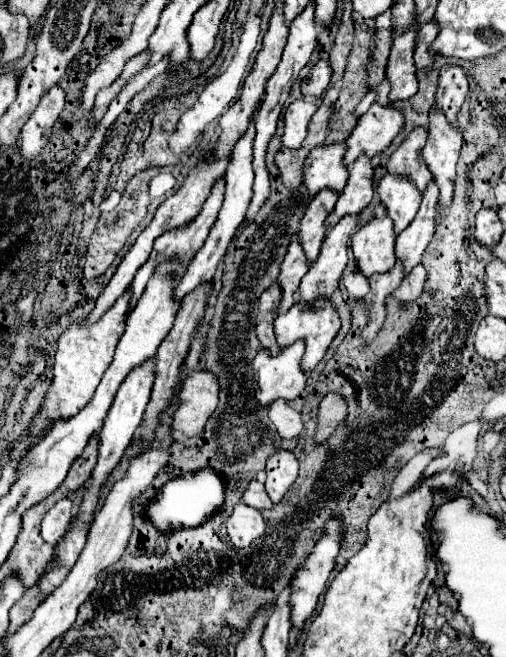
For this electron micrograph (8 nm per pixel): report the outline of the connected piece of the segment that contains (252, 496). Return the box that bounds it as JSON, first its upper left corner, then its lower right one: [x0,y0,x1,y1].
[241,480,273,512]

